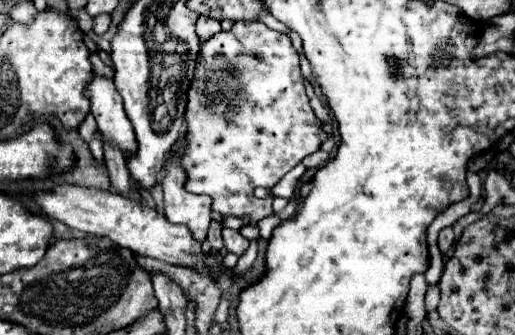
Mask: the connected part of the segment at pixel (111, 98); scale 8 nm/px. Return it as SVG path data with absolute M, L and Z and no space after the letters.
M94 73L84 93L90 99L90 113L94 115L98 129L122 151L136 151L134 129L124 113L114 79Z

